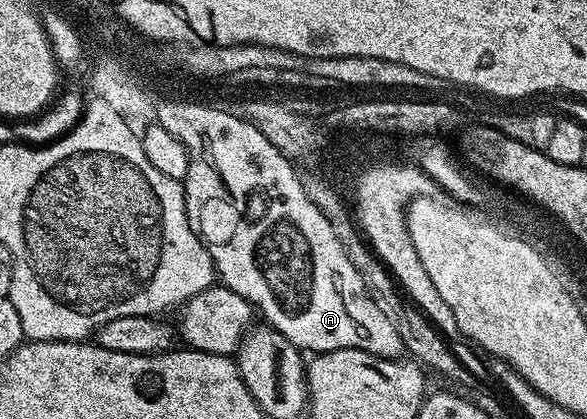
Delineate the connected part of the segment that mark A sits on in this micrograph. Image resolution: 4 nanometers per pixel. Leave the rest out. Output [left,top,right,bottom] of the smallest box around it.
[156,99,402,358]

